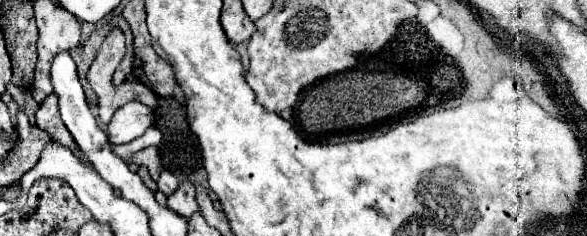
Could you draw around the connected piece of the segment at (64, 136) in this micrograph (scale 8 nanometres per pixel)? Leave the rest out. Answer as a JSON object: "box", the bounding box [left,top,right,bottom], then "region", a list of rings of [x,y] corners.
{"box":[36,94,90,164],"region":[[[50,94],[48,100],[36,112],[36,124],[38,124],[38,128],[46,130],[54,138],[54,142],[58,142],[64,148],[70,148],[76,158],[82,158],[82,162],[90,164],[90,160],[78,150],[78,144],[74,142],[72,134],[62,124],[62,118],[60,118],[60,112],[58,112],[58,100],[56,100],[54,94]]]}

